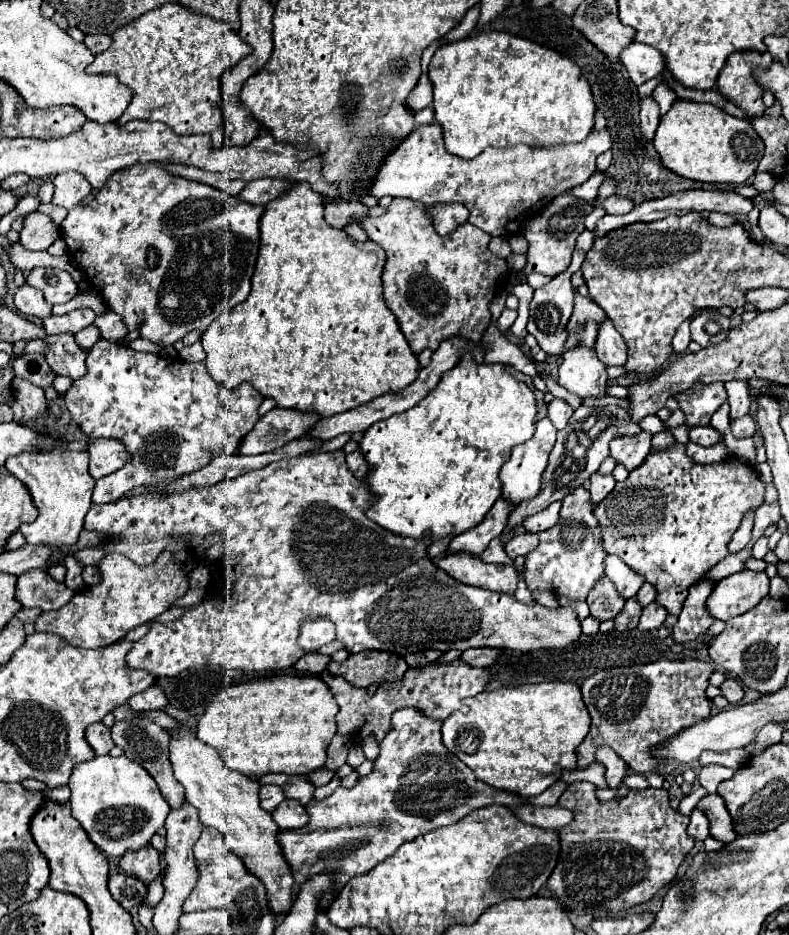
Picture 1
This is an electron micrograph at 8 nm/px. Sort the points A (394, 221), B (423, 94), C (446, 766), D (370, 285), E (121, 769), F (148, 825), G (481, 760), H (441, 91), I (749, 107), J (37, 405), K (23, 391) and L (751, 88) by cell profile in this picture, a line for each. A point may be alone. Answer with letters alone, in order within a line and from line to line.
A
B
C
D
E F
G
H
I L
J K

